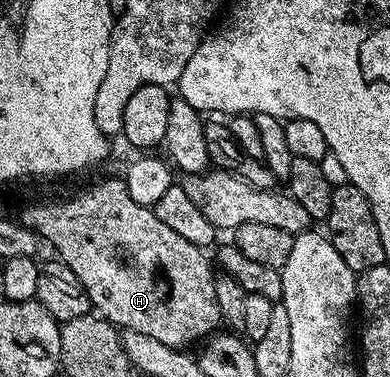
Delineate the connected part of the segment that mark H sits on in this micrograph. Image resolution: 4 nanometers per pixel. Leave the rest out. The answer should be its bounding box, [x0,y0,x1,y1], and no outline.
[19,179,223,350]

